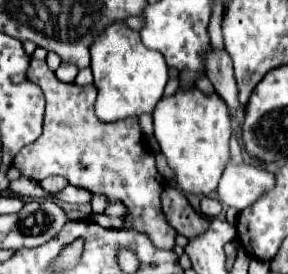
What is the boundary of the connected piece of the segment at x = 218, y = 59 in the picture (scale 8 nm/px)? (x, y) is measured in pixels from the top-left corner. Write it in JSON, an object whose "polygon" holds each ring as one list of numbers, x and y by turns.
{"polygon":[[209,50,209,58,205,58,207,66,209,66,209,74,207,78,213,82,215,92,219,94,219,98,231,108,231,110,245,110,245,106,241,106,237,94,237,82,233,76,233,66,231,66,231,58,229,54,223,52,213,52]]}

